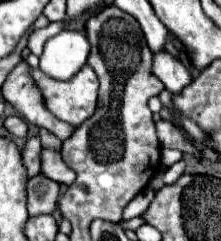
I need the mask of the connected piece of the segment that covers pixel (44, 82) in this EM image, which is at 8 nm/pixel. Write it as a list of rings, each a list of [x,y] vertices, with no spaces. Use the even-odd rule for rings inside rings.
[[[84,64],[72,80],[52,80],[38,68],[30,68],[34,84],[40,88],[46,108],[58,118],[72,126],[80,126],[90,118],[98,104],[98,78],[94,70]]]

